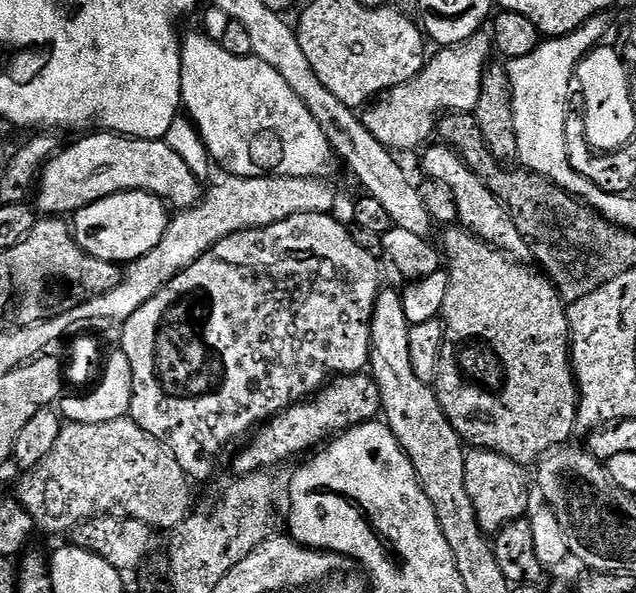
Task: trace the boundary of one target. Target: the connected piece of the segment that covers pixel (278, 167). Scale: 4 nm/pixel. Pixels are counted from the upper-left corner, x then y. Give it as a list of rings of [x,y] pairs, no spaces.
[[[204,32],[198,34],[190,34],[181,39],[182,44],[182,105],[185,113],[191,122],[198,129],[199,136],[204,140],[206,150],[210,154],[211,159],[215,163],[218,162],[226,169],[227,175],[236,178],[267,178],[268,176],[300,176],[301,178],[324,178],[329,179],[330,173],[334,170],[334,162],[336,166],[336,155],[332,144],[328,140],[328,136],[324,136],[324,128],[320,128],[320,124],[316,124],[316,116],[312,116],[312,112],[308,112],[308,108],[304,108],[304,100],[300,100],[300,96],[296,96],[296,92],[292,92],[292,88],[288,88],[284,76],[280,76],[280,72],[276,72],[276,68],[268,68],[268,64],[264,64],[259,58],[253,56],[243,56],[241,54],[233,54],[222,47],[221,41],[210,38]]]

